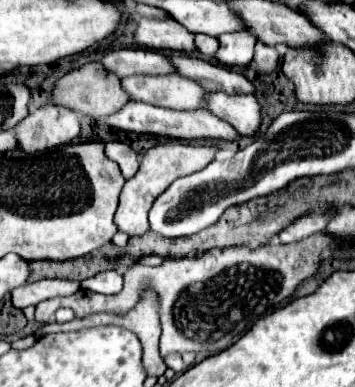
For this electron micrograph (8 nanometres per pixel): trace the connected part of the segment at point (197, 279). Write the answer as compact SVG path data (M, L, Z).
M314 234L296 244L266 244L256 250L246 246L214 248L200 258L166 260L162 266L136 264L124 270L124 288L118 294L104 296L90 290L80 290L72 296L50 298L36 306L36 320L46 324L58 308L66 306L84 318L94 312L122 312L134 308L146 290L156 292L160 298L160 354L184 352L210 352L218 354L242 338L252 324L256 324L270 306L288 298L296 286L312 276L320 266L320 252L330 248L324 236Z

